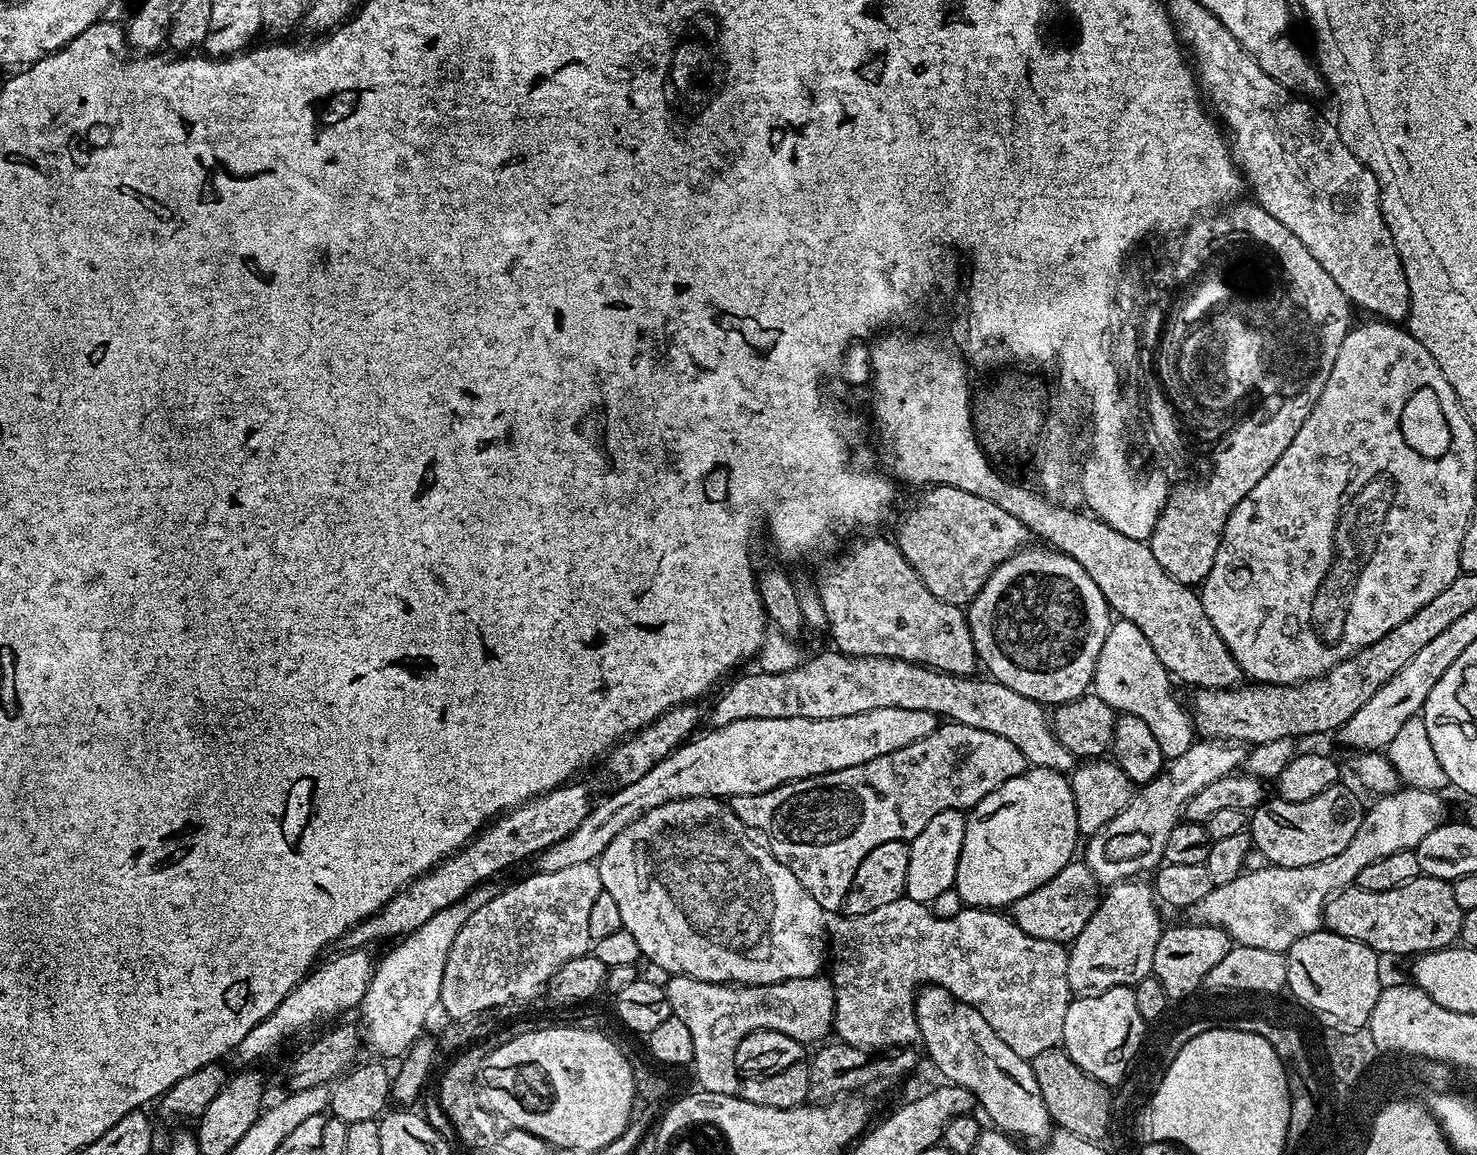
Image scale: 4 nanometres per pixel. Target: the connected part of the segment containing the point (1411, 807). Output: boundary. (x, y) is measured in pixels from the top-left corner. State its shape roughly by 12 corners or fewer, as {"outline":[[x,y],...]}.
{"outline":[[1440,792],[1377,795],[1342,854],[1213,886],[1195,919],[1287,953],[1362,866],[1445,822]]}

